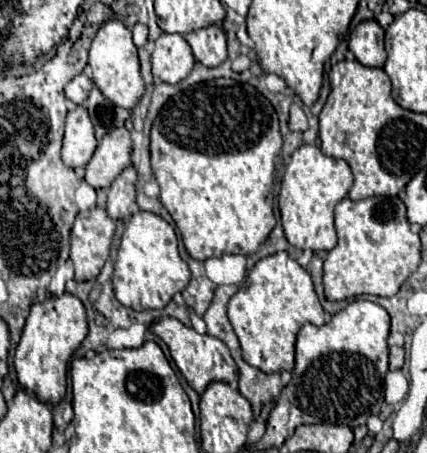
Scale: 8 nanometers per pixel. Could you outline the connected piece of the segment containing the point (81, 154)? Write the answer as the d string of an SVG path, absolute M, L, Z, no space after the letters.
M83 104L75 106L65 120L65 138L63 138L63 162L69 168L85 166L97 148L95 128L89 120L87 108Z

